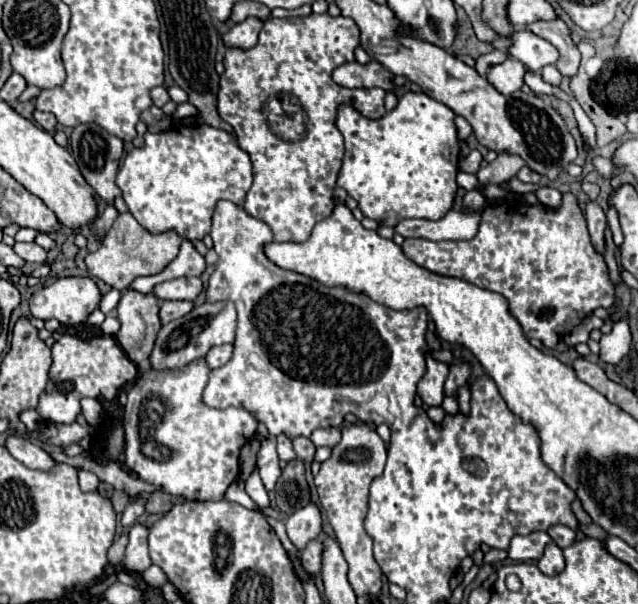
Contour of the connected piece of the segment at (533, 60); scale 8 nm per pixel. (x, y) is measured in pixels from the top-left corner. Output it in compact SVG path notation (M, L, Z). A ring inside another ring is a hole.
M529 30L513 32L513 46L509 48L509 54L533 72L539 72L539 68L557 62L557 48Z

